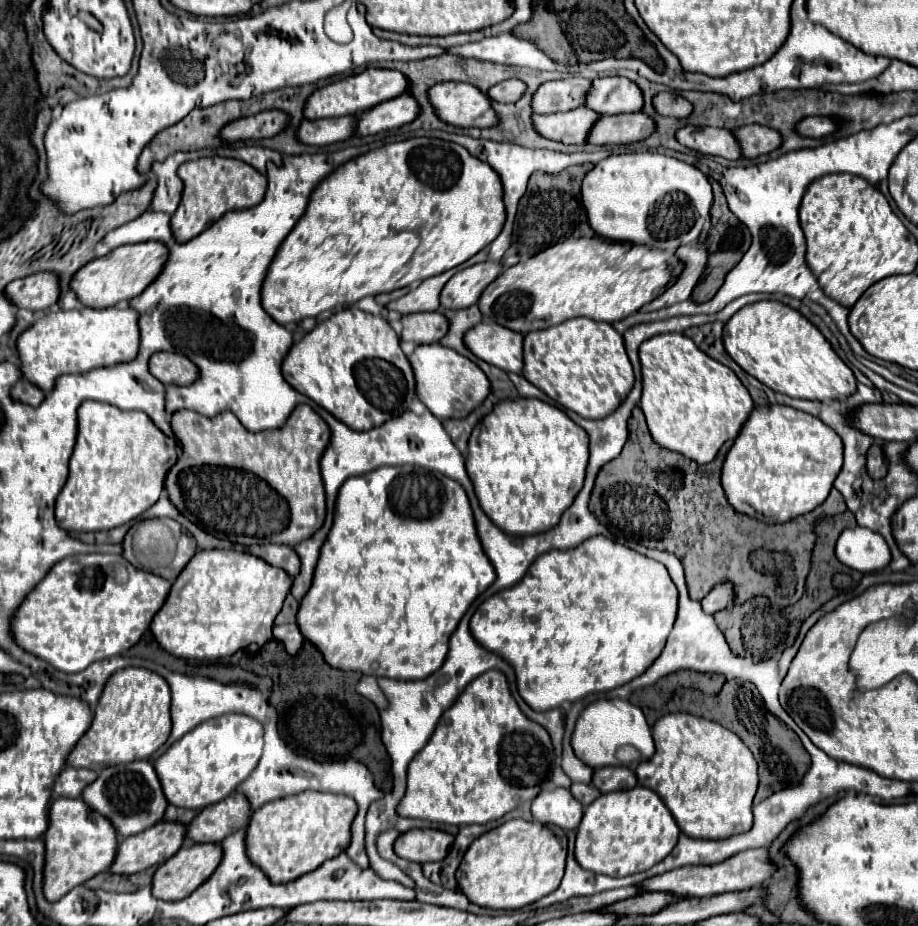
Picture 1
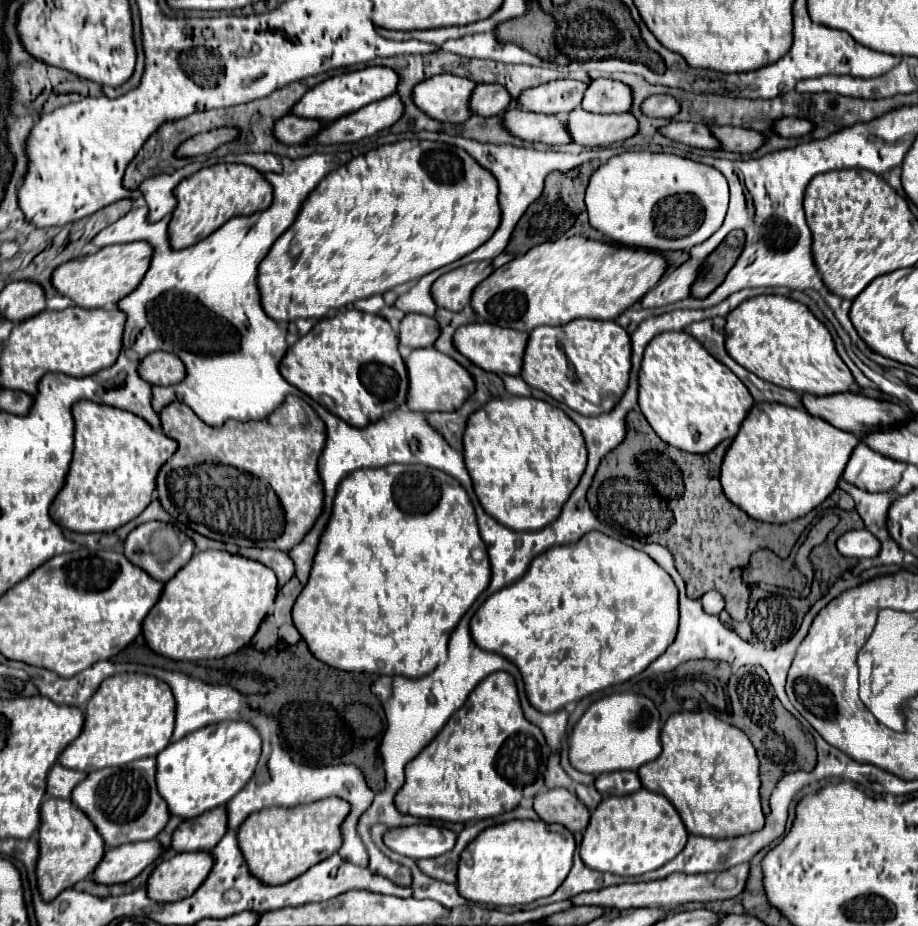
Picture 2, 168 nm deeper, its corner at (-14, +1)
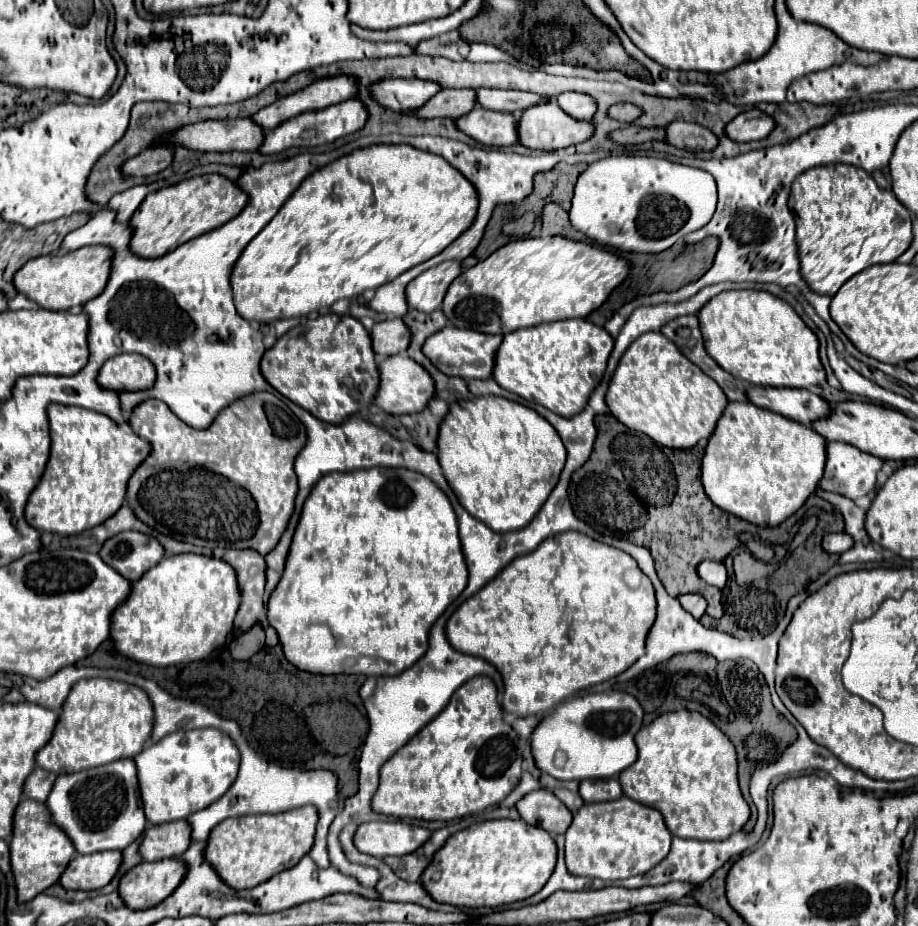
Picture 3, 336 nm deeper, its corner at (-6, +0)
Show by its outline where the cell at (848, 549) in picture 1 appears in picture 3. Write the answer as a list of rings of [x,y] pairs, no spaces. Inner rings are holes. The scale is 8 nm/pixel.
[[[841,532],[841,534],[827,534],[823,538],[823,550],[829,552],[829,554],[843,554],[847,550],[853,548],[853,538],[847,536],[847,532]]]

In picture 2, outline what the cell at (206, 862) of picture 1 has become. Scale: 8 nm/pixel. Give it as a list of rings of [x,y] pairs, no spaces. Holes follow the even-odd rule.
[[[195,851],[195,853],[177,853],[171,859],[163,859],[149,875],[147,879],[147,897],[157,903],[171,903],[185,899],[187,895],[193,895],[195,889],[207,879],[209,871],[213,867],[213,857],[207,851]]]

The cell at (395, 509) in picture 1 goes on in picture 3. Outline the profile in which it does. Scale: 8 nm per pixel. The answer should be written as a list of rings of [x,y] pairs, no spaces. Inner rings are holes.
[[[369,468],[353,472],[331,472],[315,484],[307,504],[303,506],[299,526],[293,536],[291,556],[287,556],[287,570],[269,598],[267,618],[277,630],[287,660],[307,672],[319,674],[365,674],[365,676],[395,676],[411,668],[429,648],[429,630],[445,608],[457,598],[469,582],[469,570],[459,540],[459,522],[445,492],[427,476],[407,468]]]

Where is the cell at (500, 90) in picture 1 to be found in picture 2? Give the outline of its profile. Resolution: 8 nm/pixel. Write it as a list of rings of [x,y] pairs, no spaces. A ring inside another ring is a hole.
[[[475,85],[475,91],[469,99],[469,107],[473,107],[473,115],[491,117],[499,115],[509,105],[509,93],[501,85]]]

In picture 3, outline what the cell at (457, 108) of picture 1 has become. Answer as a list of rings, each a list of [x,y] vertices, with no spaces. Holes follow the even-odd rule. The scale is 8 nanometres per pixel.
[[[383,78],[373,84],[371,90],[379,104],[395,112],[413,112],[425,106],[441,90],[441,86],[419,78]]]

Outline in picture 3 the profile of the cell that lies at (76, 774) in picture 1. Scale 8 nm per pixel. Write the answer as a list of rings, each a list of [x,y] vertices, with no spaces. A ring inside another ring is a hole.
[[[35,768],[31,772],[31,776],[27,778],[27,784],[23,786],[23,794],[31,800],[39,800],[39,802],[47,802],[51,790],[53,790],[53,784],[57,780],[57,774],[53,772],[47,772],[43,768]]]

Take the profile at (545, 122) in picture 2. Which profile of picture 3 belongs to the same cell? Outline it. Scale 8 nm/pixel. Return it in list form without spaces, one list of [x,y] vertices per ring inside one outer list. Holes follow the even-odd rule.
[[[473,108],[467,116],[457,120],[459,130],[487,146],[513,146],[519,144],[519,118],[515,114]]]

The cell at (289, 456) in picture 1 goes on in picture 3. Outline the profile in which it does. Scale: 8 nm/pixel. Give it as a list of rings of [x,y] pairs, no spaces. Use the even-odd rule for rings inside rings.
[[[255,392],[255,396],[241,398],[235,404],[231,404],[231,408],[225,408],[207,430],[195,430],[195,428],[187,426],[161,400],[145,400],[145,402],[141,402],[133,410],[133,414],[131,414],[131,426],[133,426],[135,434],[147,438],[147,442],[153,448],[151,456],[139,466],[139,470],[135,470],[135,476],[131,476],[129,486],[127,486],[127,502],[131,504],[131,508],[139,516],[139,520],[143,520],[145,524],[153,526],[161,534],[167,534],[167,536],[171,536],[175,540],[189,542],[189,544],[195,544],[195,546],[209,546],[209,548],[251,548],[251,550],[257,550],[261,556],[267,556],[277,546],[277,542],[281,540],[281,536],[287,530],[289,520],[291,520],[291,516],[295,512],[295,496],[297,496],[299,484],[297,484],[297,474],[295,474],[293,466],[295,466],[297,454],[303,450],[303,446],[307,442],[307,430],[305,430],[303,422],[287,408],[287,404],[281,398],[277,398],[271,392]]]

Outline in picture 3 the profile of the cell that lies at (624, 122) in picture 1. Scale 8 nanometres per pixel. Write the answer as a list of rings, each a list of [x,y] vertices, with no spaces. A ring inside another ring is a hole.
[[[537,104],[535,108],[527,108],[519,120],[519,136],[521,144],[531,148],[531,150],[561,150],[573,144],[581,144],[589,140],[595,134],[595,124],[585,122],[585,120],[575,120],[573,116],[567,116],[557,104]]]

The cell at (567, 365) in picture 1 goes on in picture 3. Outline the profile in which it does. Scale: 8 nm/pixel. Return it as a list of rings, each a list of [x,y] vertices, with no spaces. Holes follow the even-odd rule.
[[[563,320],[521,328],[503,336],[493,378],[501,388],[571,418],[583,412],[591,392],[603,380],[613,346],[615,340],[609,332],[589,320]]]

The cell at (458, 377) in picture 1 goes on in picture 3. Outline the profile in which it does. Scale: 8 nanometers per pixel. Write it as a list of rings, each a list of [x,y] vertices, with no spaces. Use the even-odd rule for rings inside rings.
[[[395,354],[395,356],[387,356],[381,366],[381,384],[379,384],[379,396],[375,398],[375,404],[381,406],[385,412],[389,414],[413,414],[413,412],[421,412],[427,408],[429,400],[435,396],[435,380],[431,378],[431,374],[417,364],[413,358],[409,358],[407,354]]]

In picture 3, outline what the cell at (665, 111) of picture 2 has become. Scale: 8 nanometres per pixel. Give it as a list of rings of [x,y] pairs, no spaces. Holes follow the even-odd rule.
[[[615,104],[613,108],[609,108],[611,118],[615,118],[619,122],[627,122],[627,124],[635,122],[641,114],[643,114],[643,110],[637,108],[635,104]]]

